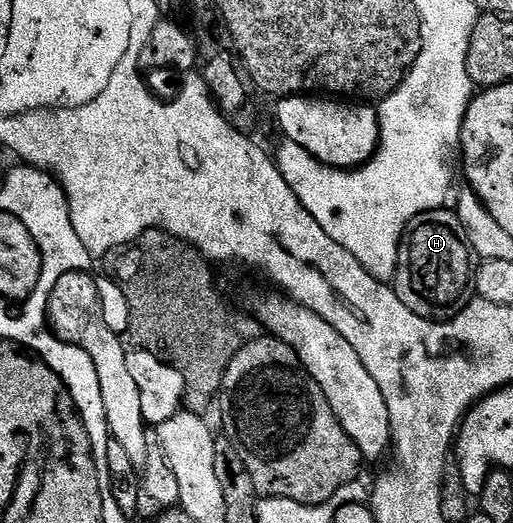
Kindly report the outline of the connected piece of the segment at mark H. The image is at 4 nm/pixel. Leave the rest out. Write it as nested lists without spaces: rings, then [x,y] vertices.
[[[443,207],[412,218],[399,251],[396,276],[398,296],[422,317],[442,319],[470,304],[475,285],[476,254],[470,248],[466,228],[457,212],[453,208]]]

